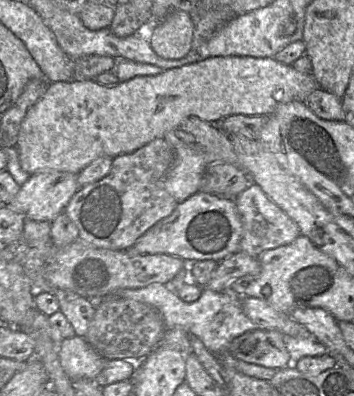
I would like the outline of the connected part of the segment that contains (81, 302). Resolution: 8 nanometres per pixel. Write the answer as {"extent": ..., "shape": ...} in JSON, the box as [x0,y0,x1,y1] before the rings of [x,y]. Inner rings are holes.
{"extent":[54,290,95,337],"shape":[[[67,290],[54,291],[61,311],[75,330],[79,337],[85,337],[90,323],[95,314],[95,307],[91,301],[76,293]]]}

